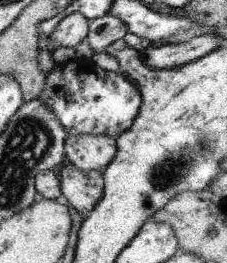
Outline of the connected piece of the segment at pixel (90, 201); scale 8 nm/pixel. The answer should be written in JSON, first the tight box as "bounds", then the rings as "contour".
{"bounds":[59,162,105,217],"contour":[[[65,162],[59,169],[59,176],[62,200],[86,217],[103,196],[105,183],[102,172],[85,172]]]}

